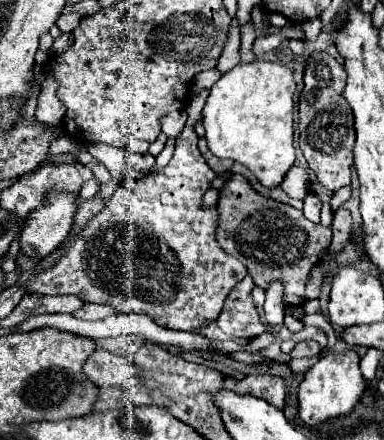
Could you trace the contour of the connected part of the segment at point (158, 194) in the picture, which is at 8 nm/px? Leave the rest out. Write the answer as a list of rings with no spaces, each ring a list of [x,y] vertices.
[[[207,90],[189,96],[189,104],[185,108],[187,122],[181,134],[177,136],[175,152],[169,164],[137,180],[125,178],[113,192],[107,206],[91,220],[87,228],[81,230],[79,236],[75,236],[67,244],[67,252],[59,258],[57,266],[41,274],[35,274],[37,262],[29,262],[27,258],[21,258],[21,254],[17,256],[17,268],[21,270],[19,284],[23,284],[27,292],[49,296],[73,294],[79,296],[83,302],[109,304],[117,312],[147,314],[153,318],[155,324],[169,330],[197,330],[205,322],[213,322],[219,316],[223,298],[247,274],[245,266],[237,258],[225,254],[217,246],[217,240],[213,238],[217,228],[215,206],[213,208],[201,206],[203,194],[209,190],[209,184],[215,178],[213,170],[205,166],[205,160],[197,150],[197,134],[193,130],[195,122],[201,118],[205,98]]]

